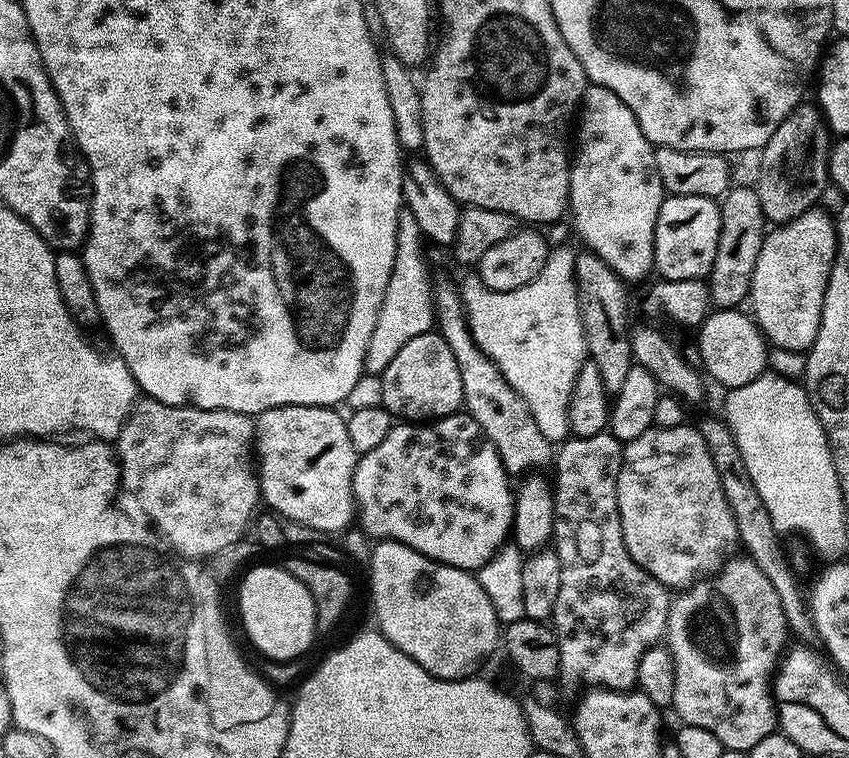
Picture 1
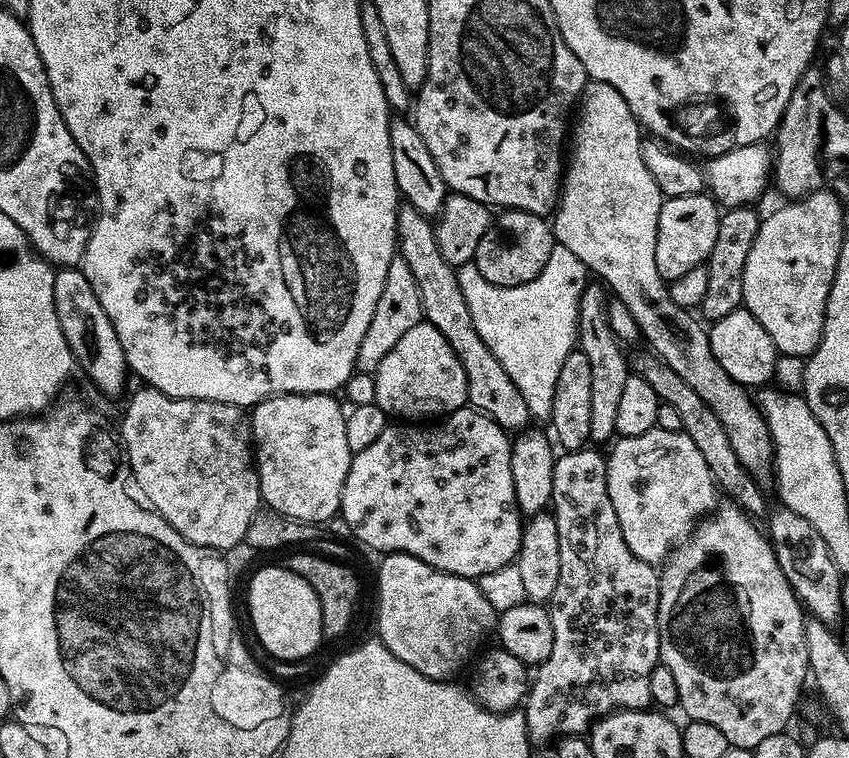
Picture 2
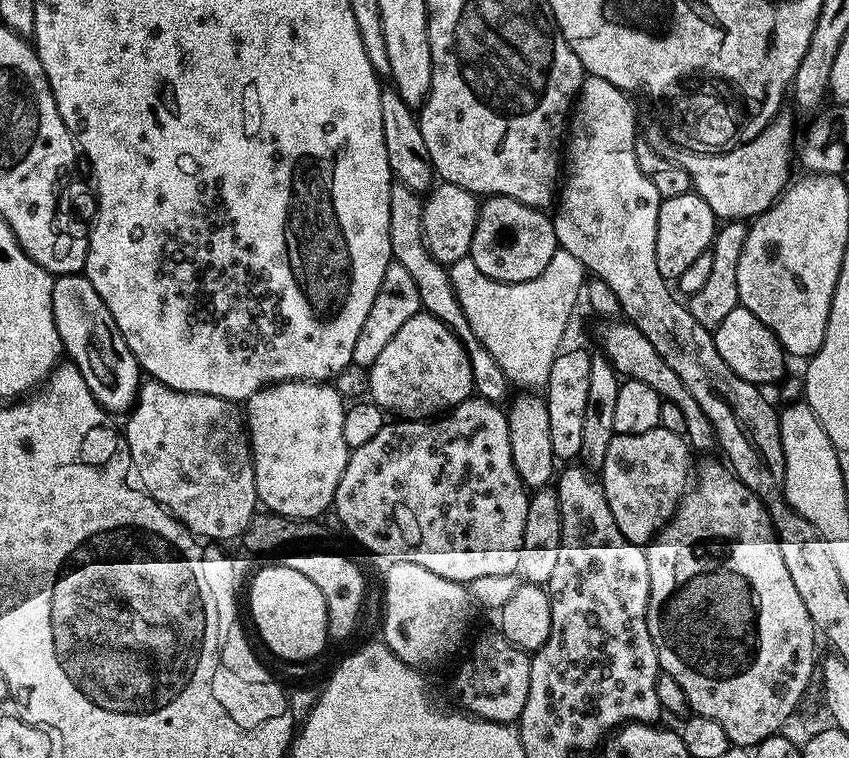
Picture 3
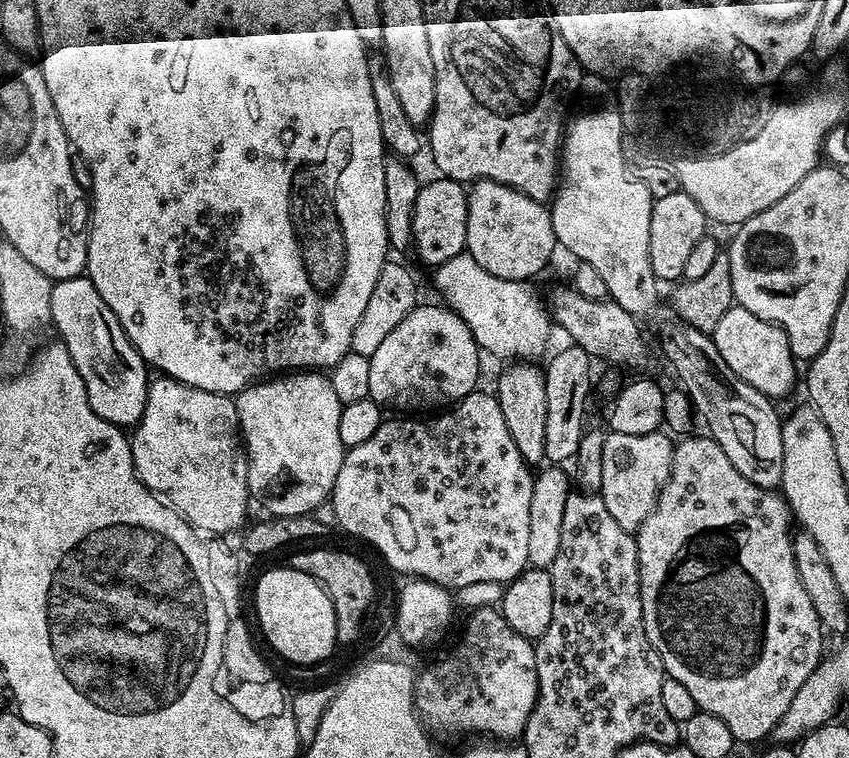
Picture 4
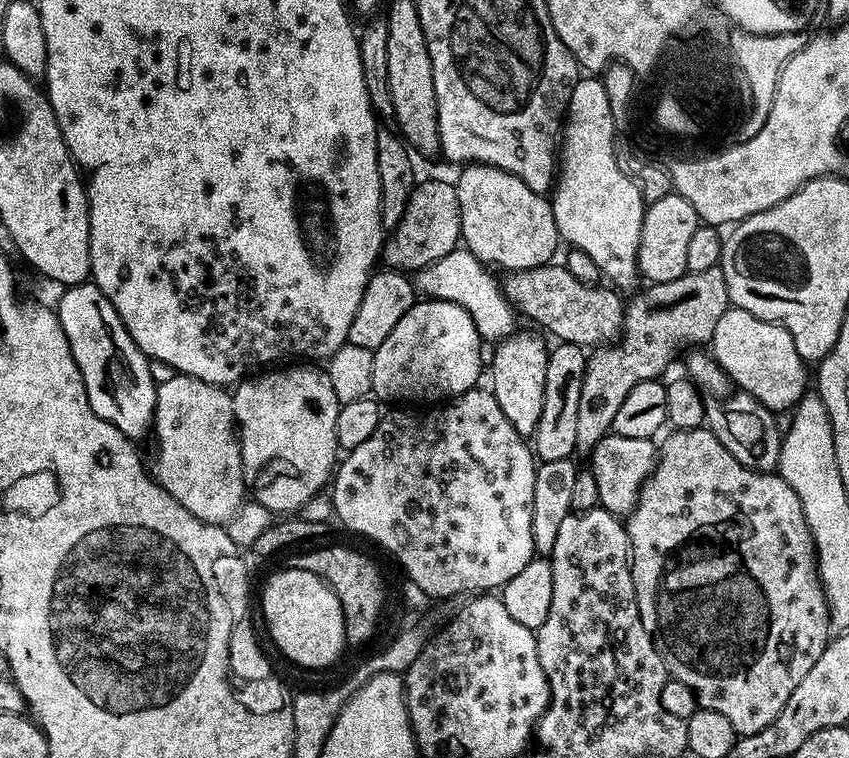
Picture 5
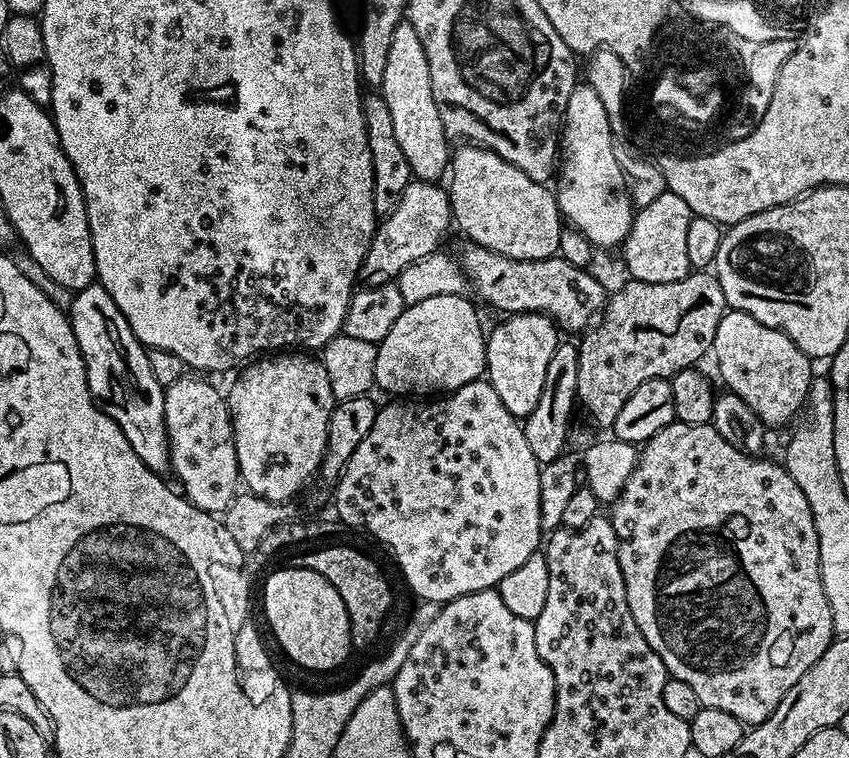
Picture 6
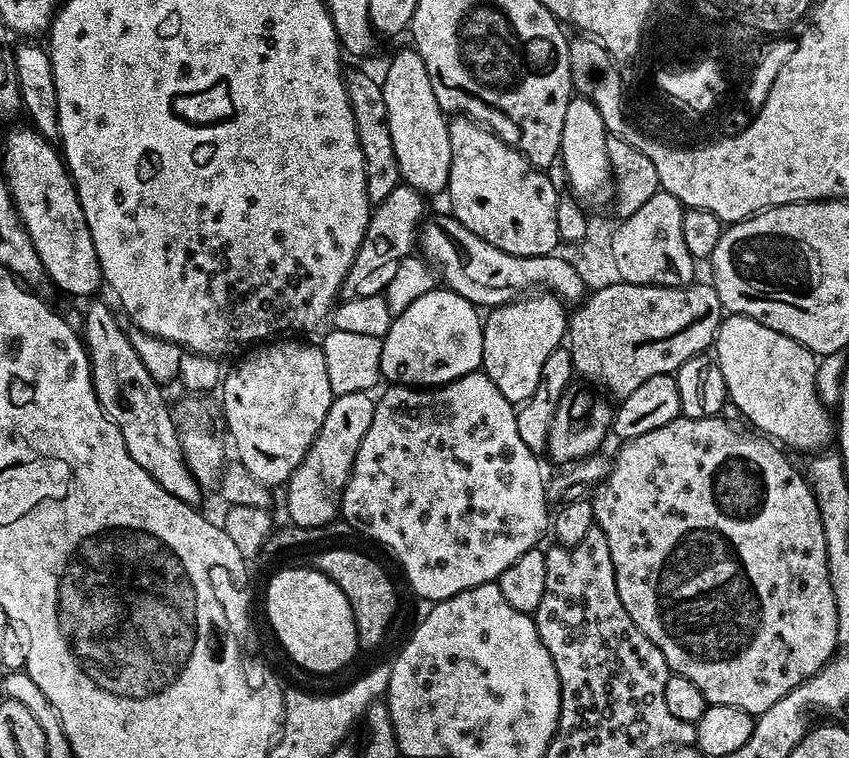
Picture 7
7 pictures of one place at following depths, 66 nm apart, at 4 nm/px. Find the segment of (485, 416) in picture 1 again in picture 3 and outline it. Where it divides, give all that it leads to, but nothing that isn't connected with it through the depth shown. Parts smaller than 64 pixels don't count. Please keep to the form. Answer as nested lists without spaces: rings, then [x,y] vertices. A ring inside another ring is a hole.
[[[399,182],[393,183],[390,190],[390,250],[392,259],[398,266],[404,267],[414,278],[414,286],[418,286],[418,298],[423,311],[430,313],[438,322],[445,324],[462,342],[466,354],[470,358],[472,371],[472,387],[475,395],[481,400],[489,400],[491,404],[503,405],[509,399],[510,381],[507,374],[494,362],[494,354],[478,342],[474,330],[470,330],[470,322],[466,322],[466,314],[462,314],[462,306],[458,302],[458,294],[454,294],[454,286],[448,277],[448,268],[439,264],[430,254],[424,241],[422,230],[422,210],[424,200],[421,193],[410,190],[410,186]]]

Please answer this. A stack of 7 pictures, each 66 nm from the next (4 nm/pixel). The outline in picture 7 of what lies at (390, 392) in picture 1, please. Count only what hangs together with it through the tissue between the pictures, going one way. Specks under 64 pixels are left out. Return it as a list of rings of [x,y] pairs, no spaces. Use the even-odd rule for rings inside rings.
[[[446,286],[431,288],[422,298],[414,298],[406,310],[395,313],[388,332],[381,339],[381,377],[392,384],[409,386],[454,382],[481,367],[483,333],[477,305]]]

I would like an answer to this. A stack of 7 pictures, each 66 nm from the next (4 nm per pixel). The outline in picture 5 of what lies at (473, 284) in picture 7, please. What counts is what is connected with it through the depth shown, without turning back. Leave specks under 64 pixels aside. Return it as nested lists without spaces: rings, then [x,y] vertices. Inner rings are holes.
[[[549,262],[521,272],[508,272],[502,280],[504,297],[519,313],[529,316],[557,341],[578,344],[585,350],[607,346],[619,337],[624,327],[625,301],[615,287],[583,284],[560,262]]]

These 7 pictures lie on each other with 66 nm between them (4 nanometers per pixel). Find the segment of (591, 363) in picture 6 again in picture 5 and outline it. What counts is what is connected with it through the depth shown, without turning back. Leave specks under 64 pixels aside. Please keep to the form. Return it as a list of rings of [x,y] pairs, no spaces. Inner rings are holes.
[[[719,266],[710,270],[698,270],[697,272],[685,272],[684,275],[674,278],[670,282],[661,284],[649,283],[645,292],[640,292],[631,301],[627,301],[624,309],[624,327],[618,339],[607,345],[600,346],[588,356],[588,369],[582,382],[582,398],[578,398],[578,438],[576,447],[584,454],[591,453],[596,443],[612,432],[612,423],[617,416],[622,402],[626,402],[626,394],[638,386],[638,382],[655,380],[663,377],[663,372],[672,364],[676,355],[681,355],[683,350],[693,346],[704,346],[709,343],[718,327],[718,321],[722,314],[730,306],[728,291],[726,290],[726,278]]]

